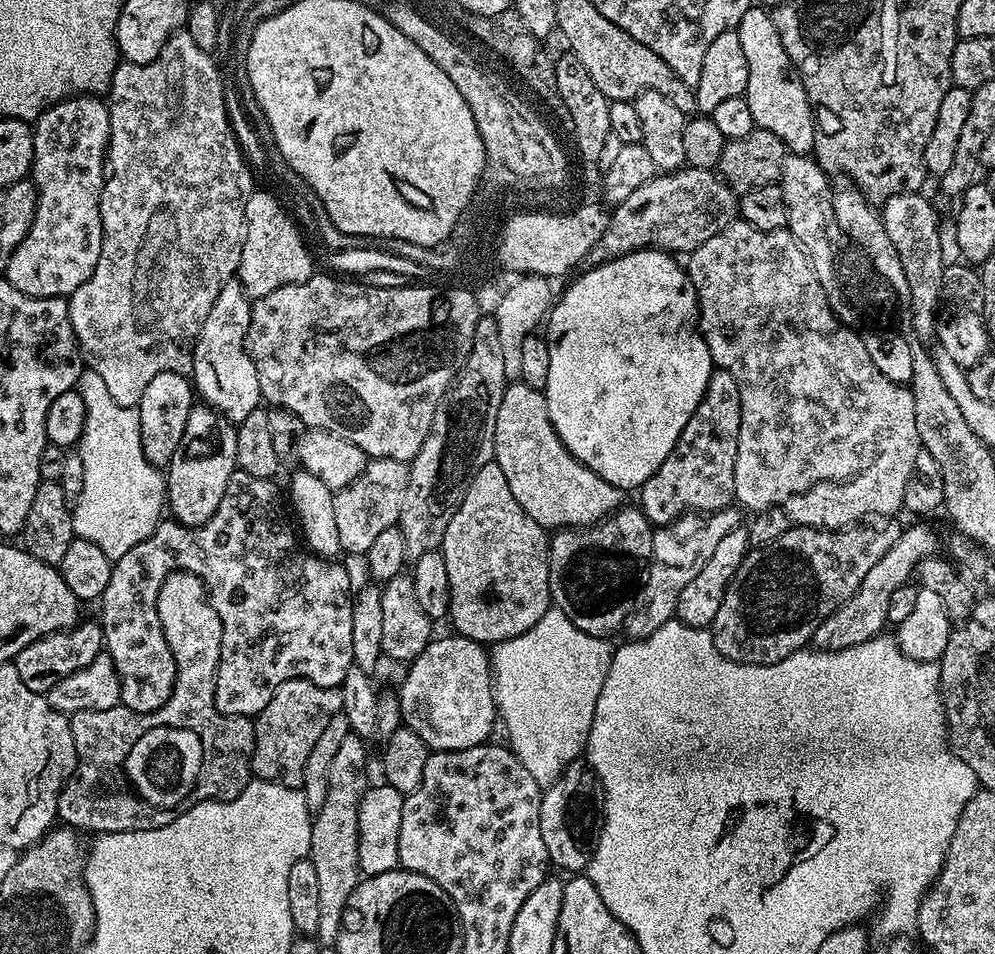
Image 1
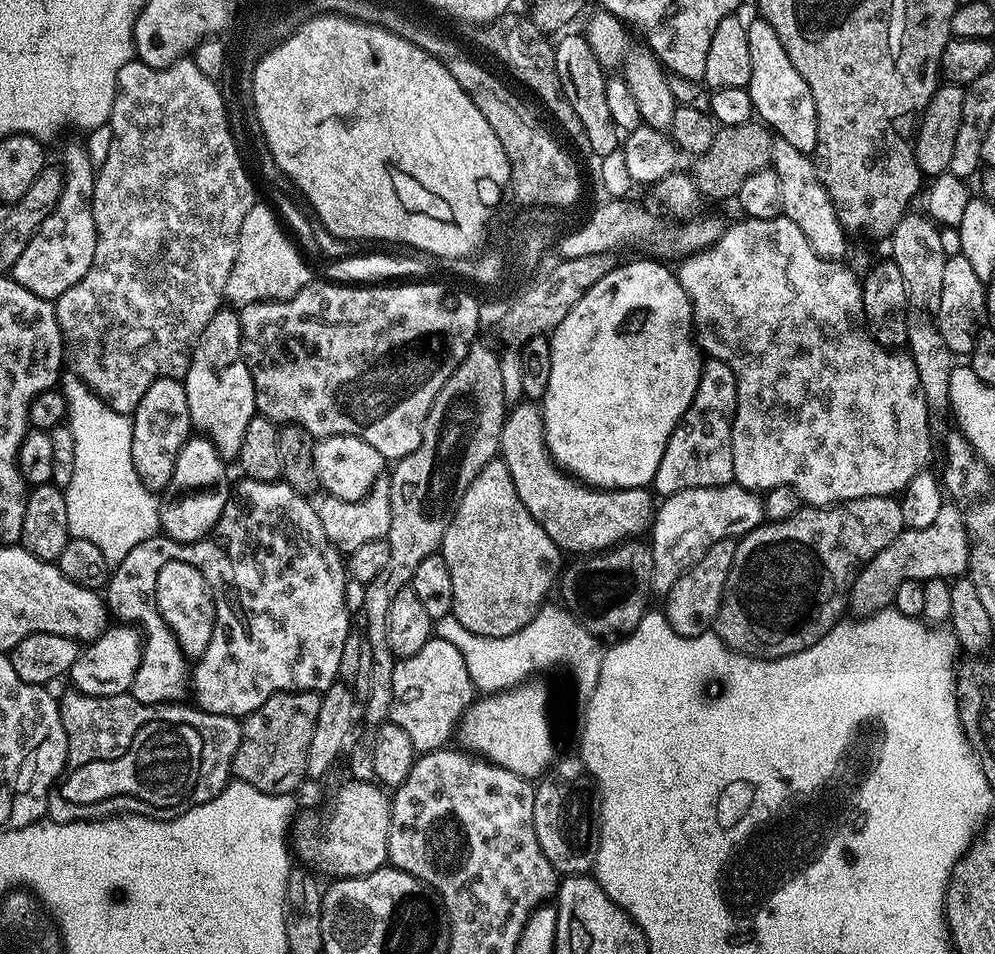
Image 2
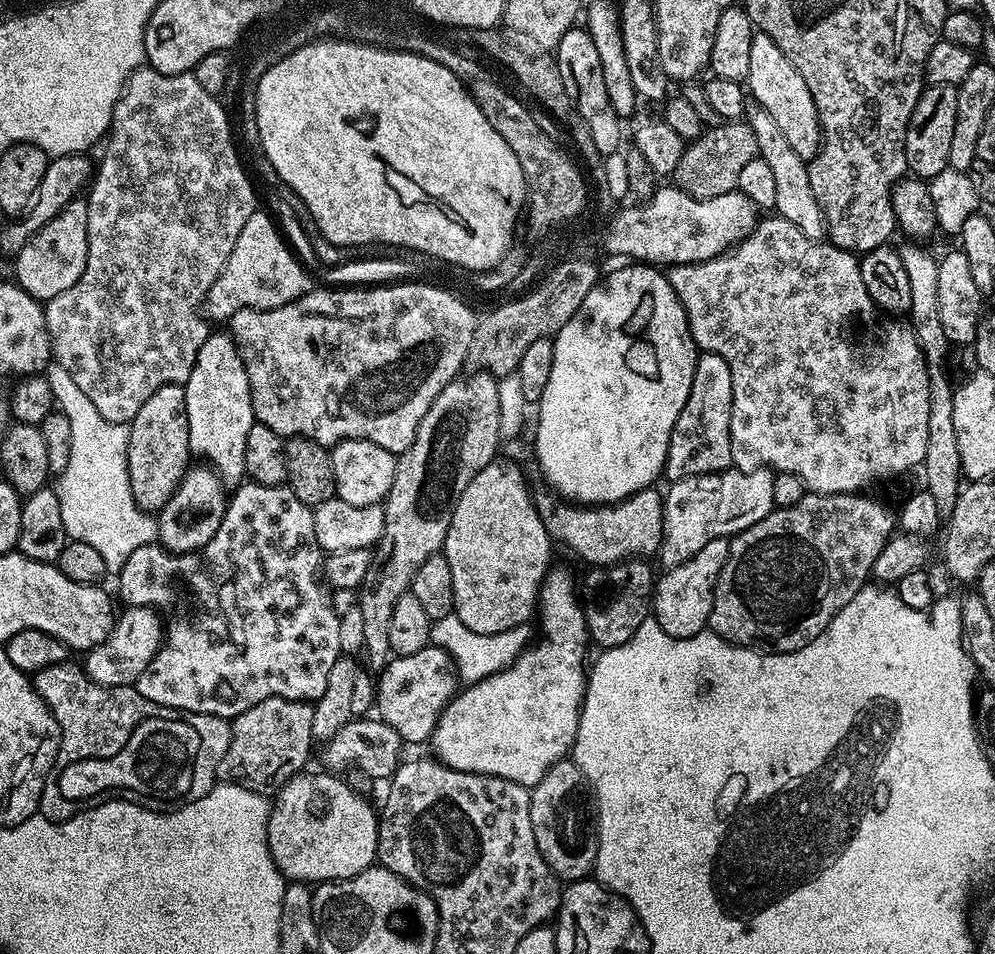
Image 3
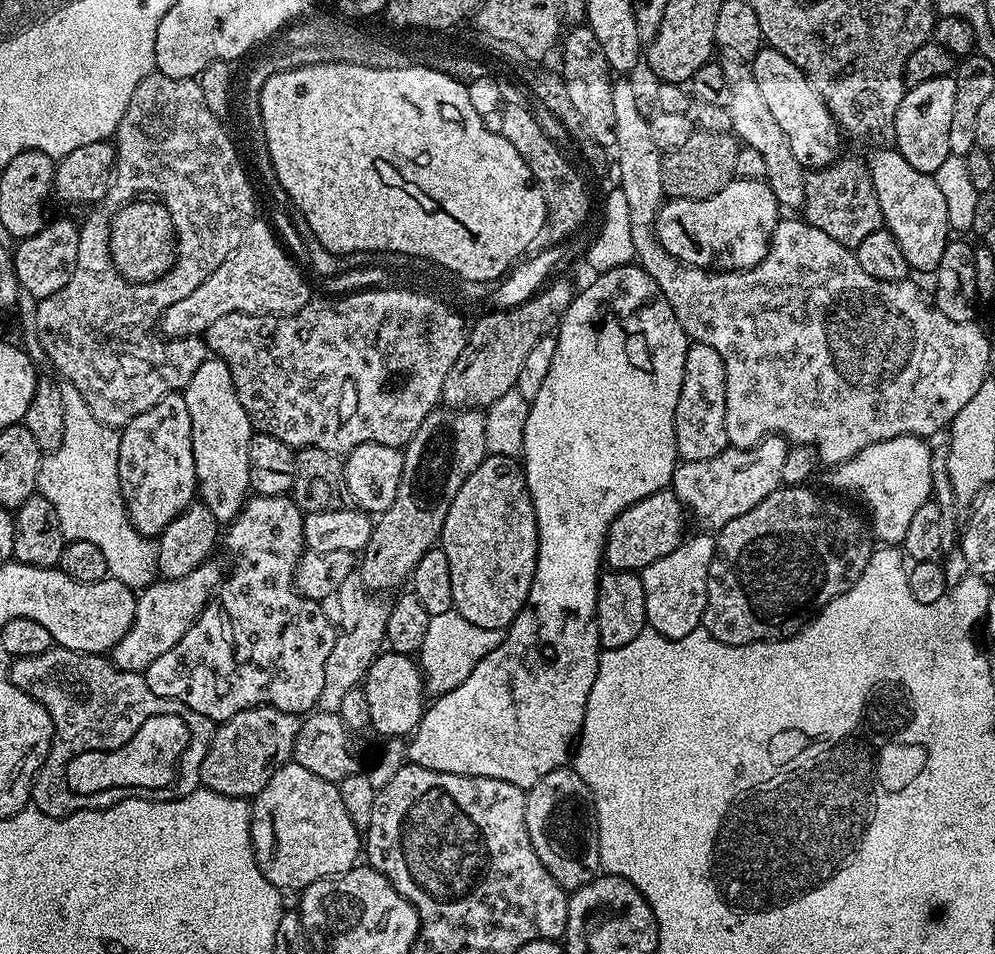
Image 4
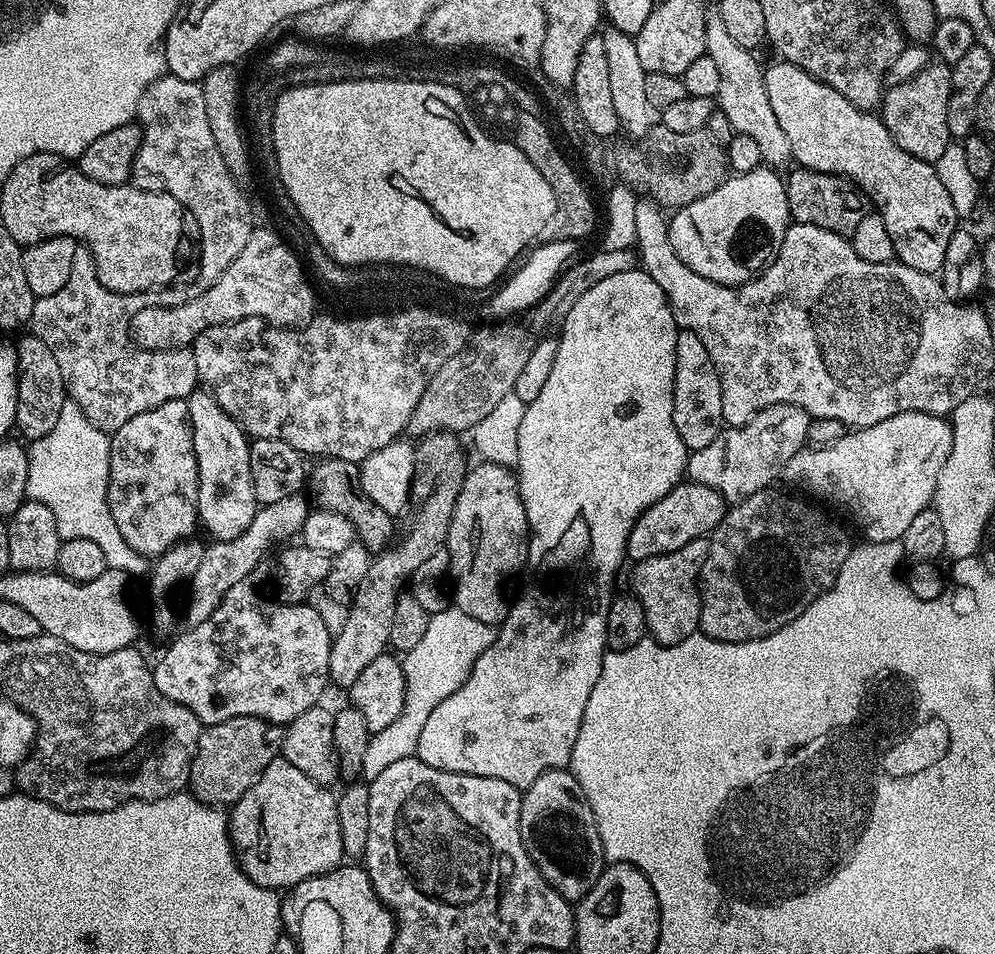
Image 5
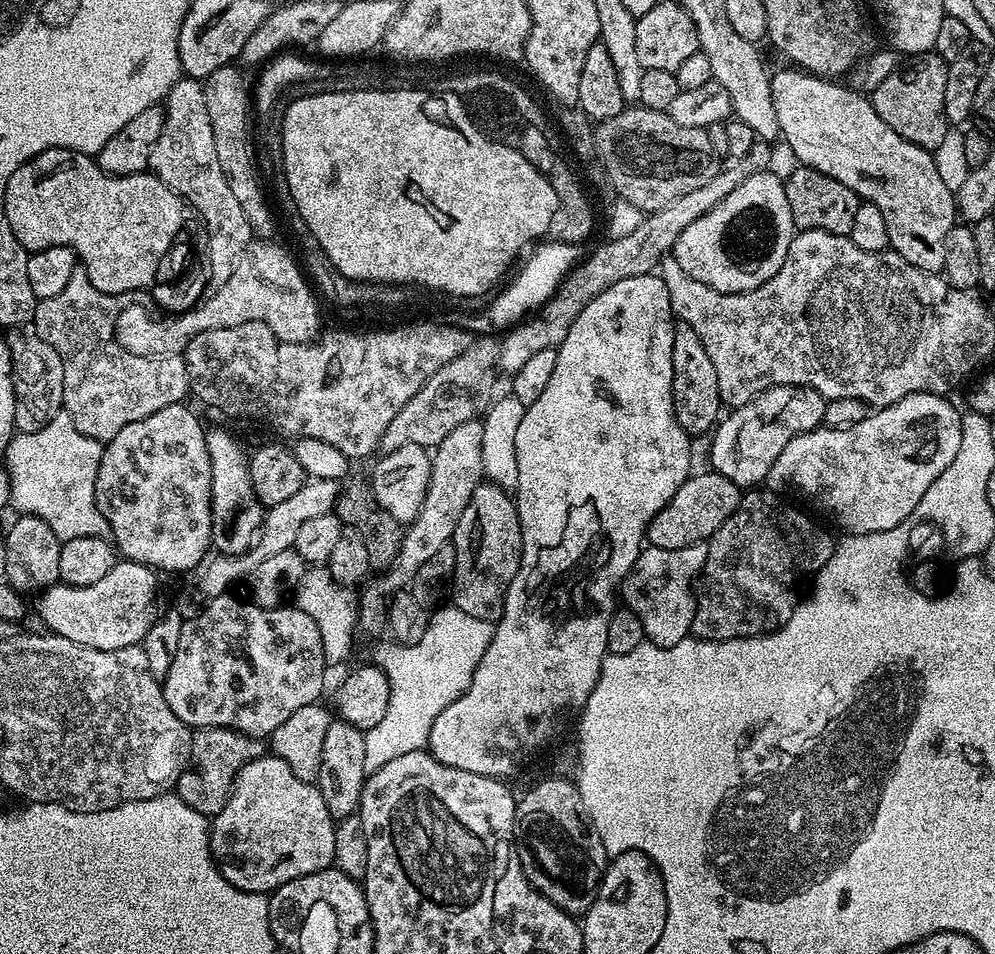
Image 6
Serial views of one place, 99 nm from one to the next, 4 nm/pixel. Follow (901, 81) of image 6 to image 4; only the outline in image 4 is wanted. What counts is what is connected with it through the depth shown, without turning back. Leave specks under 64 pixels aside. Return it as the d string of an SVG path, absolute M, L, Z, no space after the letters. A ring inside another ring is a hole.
M955 75L930 78L930 82L922 82L905 91L898 106L898 114L892 123L892 132L896 136L896 151L902 154L902 158L906 158L906 162L910 162L910 166L914 166L914 170L934 174L938 166L942 166L942 162L946 162L946 158L952 155L950 118L954 118L955 93Z

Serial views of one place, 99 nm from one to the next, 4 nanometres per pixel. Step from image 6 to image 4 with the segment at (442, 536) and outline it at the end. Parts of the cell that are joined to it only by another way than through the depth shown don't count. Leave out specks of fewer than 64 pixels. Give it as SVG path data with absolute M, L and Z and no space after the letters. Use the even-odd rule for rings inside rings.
M369 599L358 626L343 629L337 635L334 650L330 650L330 658L326 658L326 678L322 681L322 694L318 694L319 711L339 713L343 696L350 690L361 687L368 667L385 647L389 605L380 600L383 599Z

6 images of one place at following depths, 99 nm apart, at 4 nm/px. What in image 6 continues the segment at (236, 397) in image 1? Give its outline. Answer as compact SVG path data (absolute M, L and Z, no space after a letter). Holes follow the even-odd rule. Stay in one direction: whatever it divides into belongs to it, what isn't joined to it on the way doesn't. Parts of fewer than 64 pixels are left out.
M209 427L205 431L212 475L212 548L222 556L237 556L248 551L260 534L266 511L254 494L248 469L249 453L236 445L232 436Z

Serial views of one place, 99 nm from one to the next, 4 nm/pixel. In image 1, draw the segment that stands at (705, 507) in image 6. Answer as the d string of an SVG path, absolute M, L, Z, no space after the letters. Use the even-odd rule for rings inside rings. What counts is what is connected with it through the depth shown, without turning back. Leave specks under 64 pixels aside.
M523 382L509 383L502 394L494 426L494 463L502 466L518 506L545 530L588 530L626 504L625 489L603 480L562 443L548 417L543 391Z

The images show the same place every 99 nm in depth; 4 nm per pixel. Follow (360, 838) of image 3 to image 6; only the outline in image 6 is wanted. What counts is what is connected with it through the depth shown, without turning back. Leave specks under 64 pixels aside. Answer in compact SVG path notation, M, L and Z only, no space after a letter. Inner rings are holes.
M271 754L247 760L230 798L210 820L212 858L220 873L243 892L271 894L299 876L334 864L336 824L315 783L307 784Z

